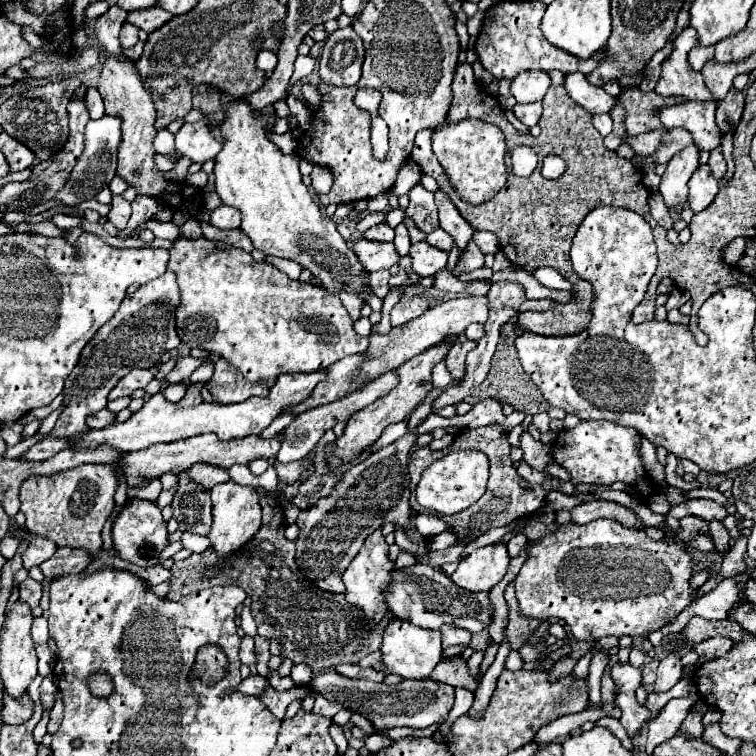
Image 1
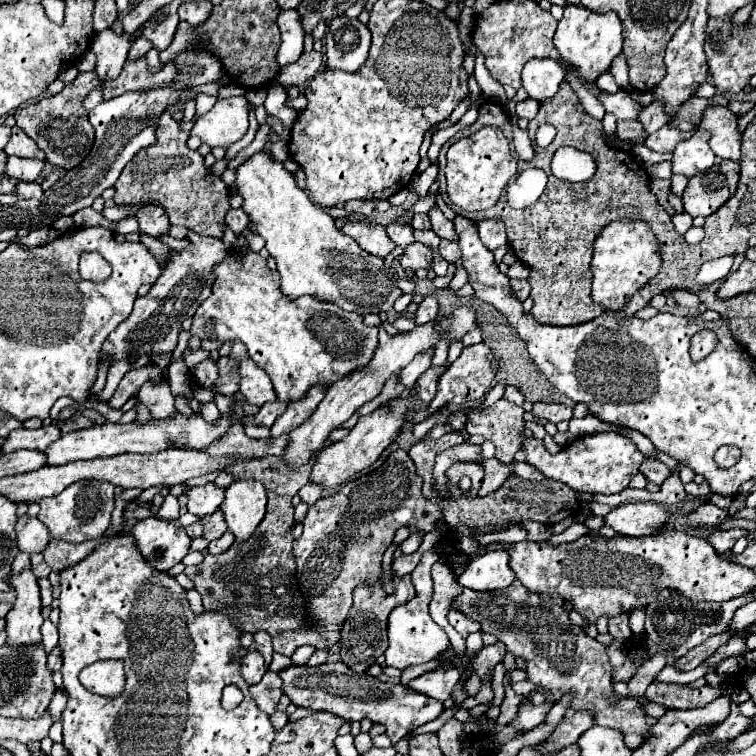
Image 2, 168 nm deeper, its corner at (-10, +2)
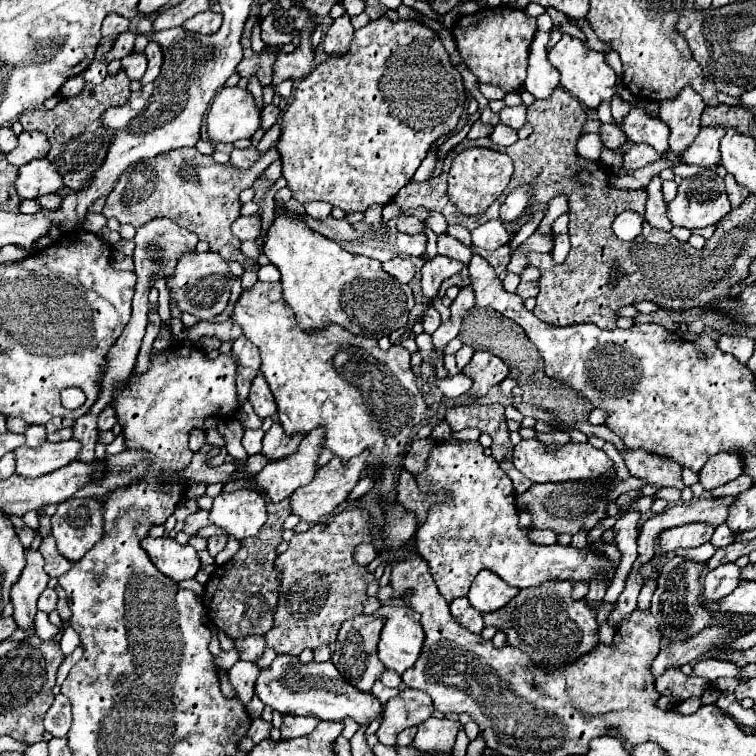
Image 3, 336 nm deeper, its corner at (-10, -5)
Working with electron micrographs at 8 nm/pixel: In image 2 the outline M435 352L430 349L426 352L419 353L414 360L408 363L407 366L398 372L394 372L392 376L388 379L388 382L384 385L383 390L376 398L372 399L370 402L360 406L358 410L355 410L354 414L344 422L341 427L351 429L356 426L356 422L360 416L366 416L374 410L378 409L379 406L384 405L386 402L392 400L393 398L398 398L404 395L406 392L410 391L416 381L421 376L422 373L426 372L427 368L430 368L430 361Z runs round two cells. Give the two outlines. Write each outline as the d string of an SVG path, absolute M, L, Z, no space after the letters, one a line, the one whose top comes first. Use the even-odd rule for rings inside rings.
M433 349L419 353L414 360L408 363L408 365L401 370L400 374L398 374L398 382L400 382L404 388L407 388L407 392L416 385L416 381L421 374L426 372L427 368L431 367L430 361L434 353Z
M401 370L394 372L384 387L382 387L383 390L381 390L380 394L370 402L360 406L358 410L355 410L354 414L350 416L350 418L348 418L348 420L344 422L341 427L352 430L352 428L356 426L355 424L360 416L366 416L366 414L370 414L370 412L378 409L379 406L384 405L386 402L392 400L393 398L398 398L404 395L407 392L407 388L404 388L404 386L398 382L398 374L400 374L400 372Z

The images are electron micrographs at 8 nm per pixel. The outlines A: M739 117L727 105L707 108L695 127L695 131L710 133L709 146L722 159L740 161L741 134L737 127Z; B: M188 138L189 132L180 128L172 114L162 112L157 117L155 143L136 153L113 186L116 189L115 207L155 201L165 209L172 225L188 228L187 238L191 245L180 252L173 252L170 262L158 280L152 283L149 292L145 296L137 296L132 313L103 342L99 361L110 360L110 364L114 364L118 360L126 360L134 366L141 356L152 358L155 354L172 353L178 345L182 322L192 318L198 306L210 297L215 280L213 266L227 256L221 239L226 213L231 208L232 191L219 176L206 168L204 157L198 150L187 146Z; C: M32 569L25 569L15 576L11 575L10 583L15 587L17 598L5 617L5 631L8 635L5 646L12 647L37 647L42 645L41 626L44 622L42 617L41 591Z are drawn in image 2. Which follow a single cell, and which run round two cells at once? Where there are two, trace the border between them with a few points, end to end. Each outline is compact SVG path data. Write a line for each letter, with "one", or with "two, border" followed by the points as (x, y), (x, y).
A: one
B: two, border (188, 229), (193, 229), (200, 235), (208, 235), (220, 239)
C: one

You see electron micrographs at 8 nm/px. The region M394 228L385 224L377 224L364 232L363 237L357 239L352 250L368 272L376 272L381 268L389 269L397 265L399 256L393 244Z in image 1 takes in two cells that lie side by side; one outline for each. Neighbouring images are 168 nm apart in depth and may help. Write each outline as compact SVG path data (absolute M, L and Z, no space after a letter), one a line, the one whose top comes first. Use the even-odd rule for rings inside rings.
M377 224L376 226L372 226L364 232L363 238L367 238L369 240L373 240L375 242L393 242L394 240L394 228L385 224Z
M363 237L357 239L351 249L370 273L397 265L401 257L393 242L375 242Z

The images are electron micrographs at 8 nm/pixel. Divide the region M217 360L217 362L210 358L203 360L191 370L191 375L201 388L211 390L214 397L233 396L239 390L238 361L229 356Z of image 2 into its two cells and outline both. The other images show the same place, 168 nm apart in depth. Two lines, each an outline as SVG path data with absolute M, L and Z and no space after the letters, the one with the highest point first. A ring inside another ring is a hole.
M223 356L217 359L218 378L211 389L214 397L218 395L233 396L239 390L239 368L238 361Z
M207 358L191 370L191 375L201 388L211 390L218 378L217 362Z

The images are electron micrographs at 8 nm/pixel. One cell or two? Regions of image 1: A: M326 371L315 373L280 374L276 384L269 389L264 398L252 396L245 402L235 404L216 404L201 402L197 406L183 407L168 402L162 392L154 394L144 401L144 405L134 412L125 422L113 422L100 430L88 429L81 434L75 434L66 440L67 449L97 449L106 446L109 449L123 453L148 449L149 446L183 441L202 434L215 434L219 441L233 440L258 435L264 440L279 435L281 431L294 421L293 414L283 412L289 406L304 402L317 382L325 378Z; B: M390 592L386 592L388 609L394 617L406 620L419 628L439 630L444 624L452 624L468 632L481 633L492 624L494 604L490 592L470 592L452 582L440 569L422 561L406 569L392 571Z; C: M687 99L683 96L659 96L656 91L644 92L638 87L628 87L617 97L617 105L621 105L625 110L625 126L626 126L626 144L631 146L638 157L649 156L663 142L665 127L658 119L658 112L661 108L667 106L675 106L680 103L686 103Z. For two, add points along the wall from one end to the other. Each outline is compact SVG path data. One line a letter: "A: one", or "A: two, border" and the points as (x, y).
A: two, border (283, 412), (270, 423), (258, 435)
B: one
C: two, border (664, 128), (651, 129), (635, 135), (627, 134)

